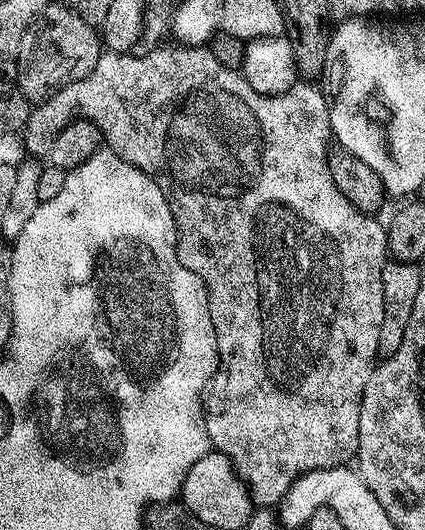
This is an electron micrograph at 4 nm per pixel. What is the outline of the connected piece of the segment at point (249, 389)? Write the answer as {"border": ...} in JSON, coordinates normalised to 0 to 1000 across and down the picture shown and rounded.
{"border":[[[379,83],[358,91],[353,98],[344,98],[344,106],[320,106],[308,98],[296,102],[268,102],[261,98],[238,100],[231,121],[221,121],[221,128],[202,143],[193,143],[193,151],[174,151],[174,158],[155,158],[155,166],[146,166],[136,174],[127,174],[127,181],[118,181],[104,192],[89,192],[78,198],[71,211],[71,226],[61,226],[52,247],[52,262],[56,260],[56,275],[68,283],[73,296],[85,302],[111,300],[118,279],[127,272],[127,257],[136,257],[136,249],[146,249],[146,242],[155,242],[155,234],[165,234],[179,223],[200,223],[202,228],[216,230],[235,243],[235,258],[249,270],[252,281],[264,283],[278,294],[287,294],[287,302],[296,302],[306,309],[315,309],[315,317],[325,317],[344,332],[353,332],[372,347],[372,355],[381,355],[381,362],[395,374],[400,400],[414,417],[414,481],[428,498],[447,513],[456,513],[464,525],[480,536],[480,551],[489,574],[489,594],[494,596],[494,611],[504,611],[508,625],[508,651],[513,655],[513,681],[508,685],[508,704],[499,709],[499,719],[489,725],[485,749],[478,753],[480,768],[480,798],[485,800],[485,815],[489,817],[489,832],[496,847],[511,857],[527,858],[536,874],[546,877],[555,889],[555,900],[579,919],[586,940],[612,958],[647,957],[664,945],[668,932],[692,913],[692,906],[701,906],[720,891],[739,891],[758,883],[776,883],[779,879],[807,879],[826,874],[838,862],[838,847],[842,845],[842,785],[847,783],[847,764],[852,762],[852,747],[861,725],[871,717],[875,700],[889,689],[889,670],[894,668],[894,628],[899,626],[899,506],[906,494],[915,492],[913,477],[913,438],[906,421],[892,419],[892,409],[856,404],[842,392],[833,392],[833,385],[824,385],[824,377],[814,377],[814,370],[805,370],[805,362],[795,362],[795,355],[786,355],[786,340],[776,340],[776,317],[772,315],[772,287],[776,270],[784,266],[781,236],[776,234],[776,192],[769,183],[762,185],[748,172],[734,164],[734,158],[699,158],[687,162],[671,177],[647,177],[640,185],[626,183],[624,177],[598,174],[598,166],[588,166],[588,158],[574,149],[565,132],[544,132],[522,121],[513,121],[513,113],[499,102],[496,92],[473,87],[447,87],[431,83]]]}

